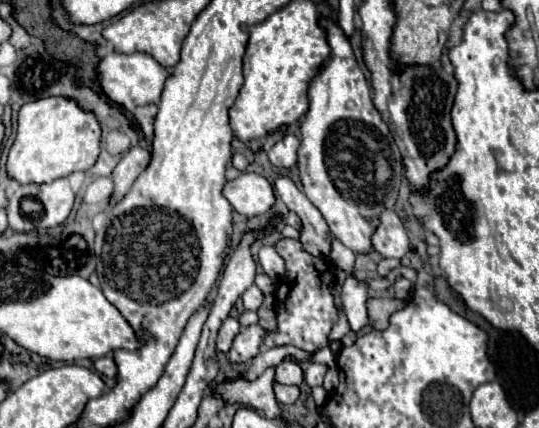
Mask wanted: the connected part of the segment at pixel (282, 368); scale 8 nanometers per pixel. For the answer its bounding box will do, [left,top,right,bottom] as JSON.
[275,360,303,386]

